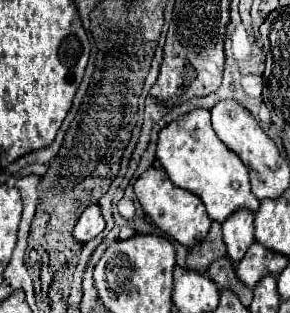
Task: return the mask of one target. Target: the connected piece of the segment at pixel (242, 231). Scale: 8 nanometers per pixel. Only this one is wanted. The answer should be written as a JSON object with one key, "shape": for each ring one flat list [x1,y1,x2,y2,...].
{"shape":[[239,208,223,222,223,242,227,246,227,256,233,262,239,262,245,256,247,248,255,242,253,216,255,214,247,208]]}

